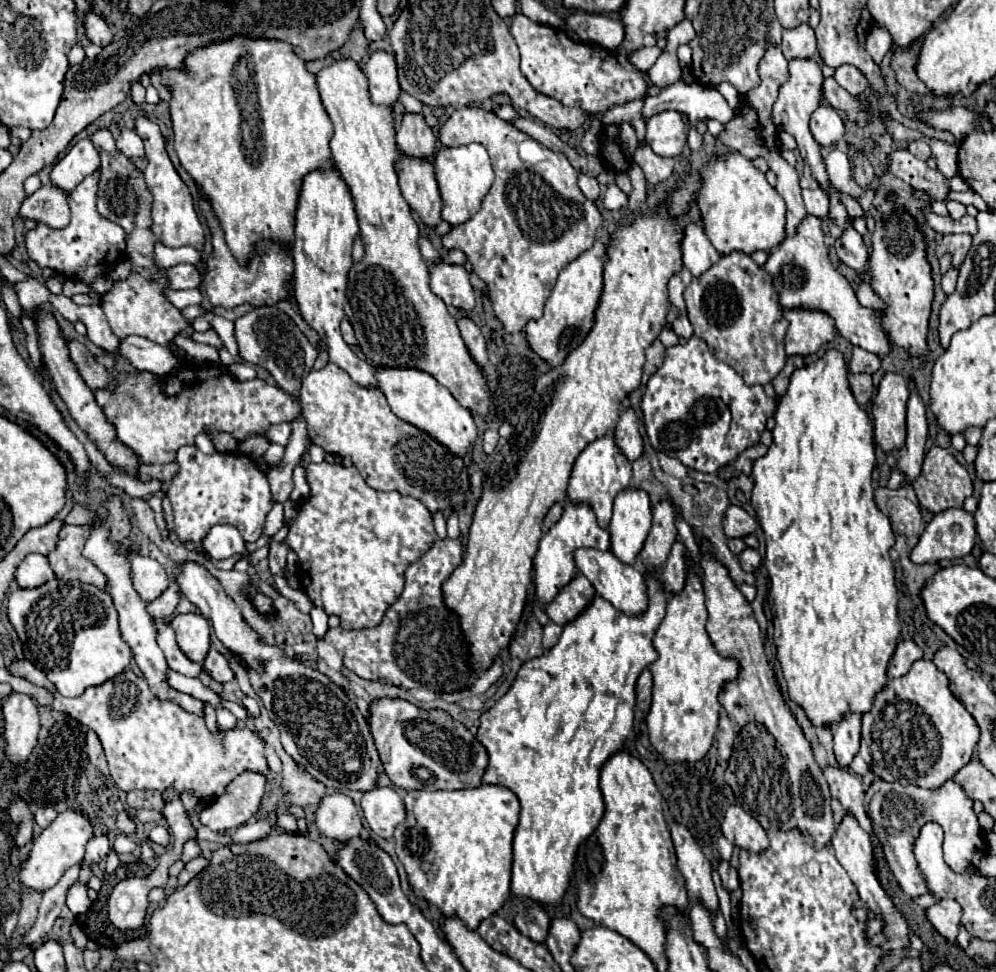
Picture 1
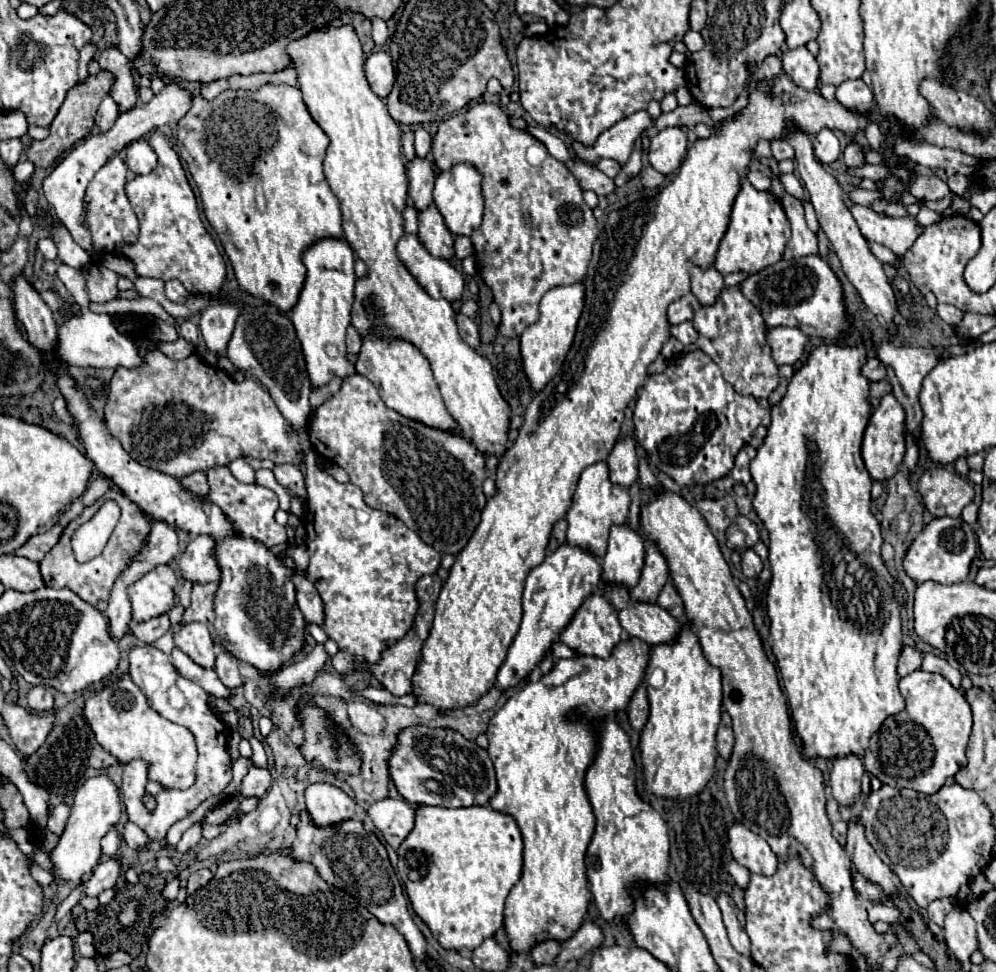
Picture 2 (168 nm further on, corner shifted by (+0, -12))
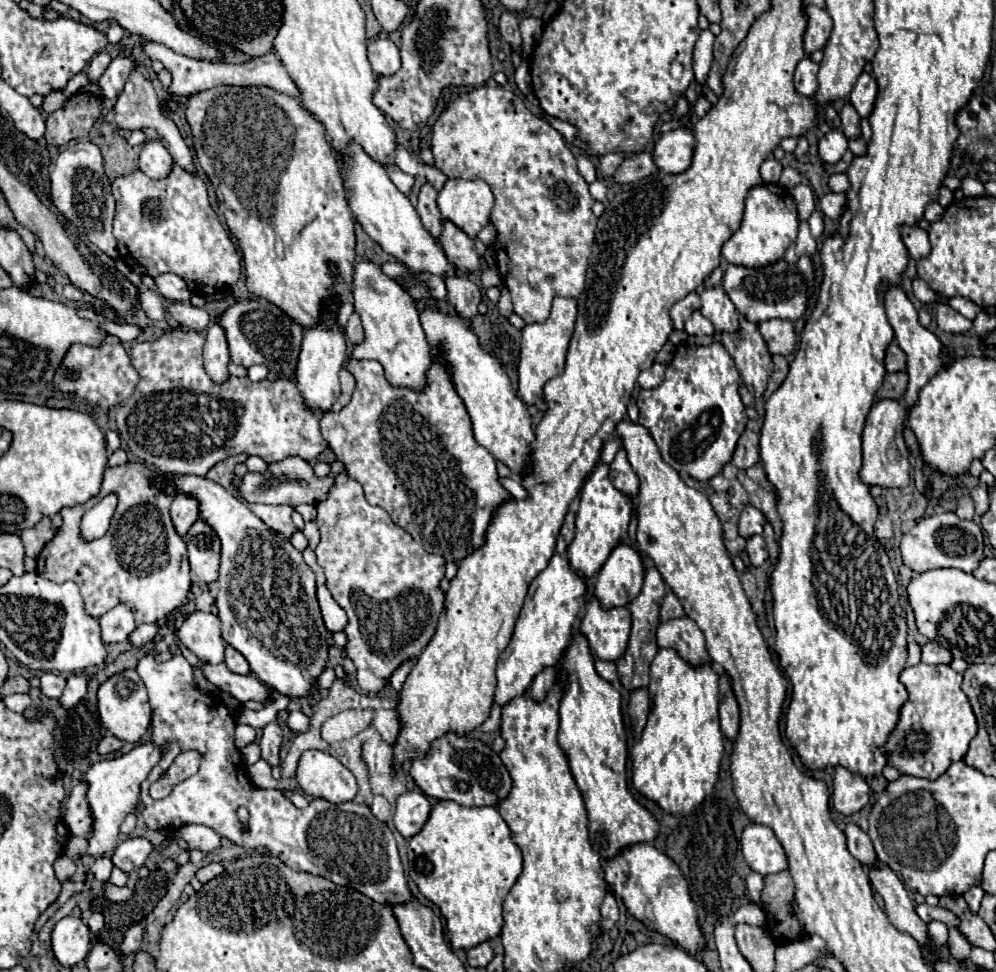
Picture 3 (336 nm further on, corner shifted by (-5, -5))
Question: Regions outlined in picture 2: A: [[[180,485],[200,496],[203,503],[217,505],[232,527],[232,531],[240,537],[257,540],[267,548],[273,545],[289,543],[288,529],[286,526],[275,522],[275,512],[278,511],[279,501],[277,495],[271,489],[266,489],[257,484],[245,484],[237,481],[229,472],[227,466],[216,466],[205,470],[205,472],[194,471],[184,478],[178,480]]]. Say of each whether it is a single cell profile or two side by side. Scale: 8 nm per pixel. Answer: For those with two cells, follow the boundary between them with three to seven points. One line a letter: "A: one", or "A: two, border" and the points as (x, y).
A: two, border (204, 472), (207, 492), (200, 496)

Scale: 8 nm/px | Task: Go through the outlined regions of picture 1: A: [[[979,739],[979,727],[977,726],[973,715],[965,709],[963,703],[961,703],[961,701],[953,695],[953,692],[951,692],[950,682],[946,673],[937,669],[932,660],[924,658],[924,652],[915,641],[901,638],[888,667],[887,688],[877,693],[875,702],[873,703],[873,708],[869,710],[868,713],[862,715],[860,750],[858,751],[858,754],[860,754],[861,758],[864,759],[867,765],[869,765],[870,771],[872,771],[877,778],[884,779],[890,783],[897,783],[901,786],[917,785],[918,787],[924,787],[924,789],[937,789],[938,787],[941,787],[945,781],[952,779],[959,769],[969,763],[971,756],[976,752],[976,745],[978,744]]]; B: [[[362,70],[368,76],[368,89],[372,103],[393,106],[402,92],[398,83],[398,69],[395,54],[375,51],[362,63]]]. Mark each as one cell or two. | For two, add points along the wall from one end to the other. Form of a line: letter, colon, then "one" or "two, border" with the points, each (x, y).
A: two, border (923, 658), (919, 658), (900, 676), (895, 676), (888, 680)
B: one

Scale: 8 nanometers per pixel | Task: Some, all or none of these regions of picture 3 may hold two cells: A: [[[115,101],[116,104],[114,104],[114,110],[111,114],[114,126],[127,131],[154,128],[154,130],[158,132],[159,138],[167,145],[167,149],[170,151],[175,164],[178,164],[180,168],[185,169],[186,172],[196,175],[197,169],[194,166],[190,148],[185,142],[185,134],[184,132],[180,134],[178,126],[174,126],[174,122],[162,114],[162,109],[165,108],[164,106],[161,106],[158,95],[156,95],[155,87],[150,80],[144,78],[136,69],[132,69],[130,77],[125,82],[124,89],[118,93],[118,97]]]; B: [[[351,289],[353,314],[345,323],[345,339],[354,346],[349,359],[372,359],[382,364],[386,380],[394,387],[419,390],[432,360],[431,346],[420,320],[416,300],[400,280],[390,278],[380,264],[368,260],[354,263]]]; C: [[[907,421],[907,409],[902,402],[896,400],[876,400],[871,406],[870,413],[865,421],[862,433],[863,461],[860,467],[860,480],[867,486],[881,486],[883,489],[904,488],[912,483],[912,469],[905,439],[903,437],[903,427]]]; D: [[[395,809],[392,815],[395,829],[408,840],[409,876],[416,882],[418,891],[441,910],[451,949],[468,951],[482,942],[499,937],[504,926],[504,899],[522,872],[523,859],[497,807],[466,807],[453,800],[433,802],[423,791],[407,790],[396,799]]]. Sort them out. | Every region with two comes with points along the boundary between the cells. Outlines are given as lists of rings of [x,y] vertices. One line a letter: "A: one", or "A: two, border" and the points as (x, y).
A: one
B: two, border (355, 310), (361, 321), (364, 336), (360, 343), (353, 345)
C: one
D: two, border (433, 802), (427, 819), (408, 841)

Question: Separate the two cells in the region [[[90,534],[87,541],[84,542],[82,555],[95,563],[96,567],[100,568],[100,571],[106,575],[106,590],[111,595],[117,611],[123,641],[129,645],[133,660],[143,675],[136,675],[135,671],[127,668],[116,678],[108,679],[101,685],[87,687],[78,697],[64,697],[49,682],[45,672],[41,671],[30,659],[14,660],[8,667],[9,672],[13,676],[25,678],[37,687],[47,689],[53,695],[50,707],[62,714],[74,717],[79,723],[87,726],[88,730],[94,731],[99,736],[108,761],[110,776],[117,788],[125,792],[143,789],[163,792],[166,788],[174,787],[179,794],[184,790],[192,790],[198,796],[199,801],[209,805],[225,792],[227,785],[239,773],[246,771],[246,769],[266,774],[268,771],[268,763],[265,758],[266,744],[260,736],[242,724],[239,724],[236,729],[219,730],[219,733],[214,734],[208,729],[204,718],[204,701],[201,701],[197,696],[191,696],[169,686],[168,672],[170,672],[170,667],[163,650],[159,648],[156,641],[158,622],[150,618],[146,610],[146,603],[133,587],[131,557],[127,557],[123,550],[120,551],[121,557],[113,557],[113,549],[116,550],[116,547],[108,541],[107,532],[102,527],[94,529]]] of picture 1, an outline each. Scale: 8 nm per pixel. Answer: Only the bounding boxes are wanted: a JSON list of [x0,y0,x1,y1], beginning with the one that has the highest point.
[[82,527,204,717],[8,659,268,805]]

